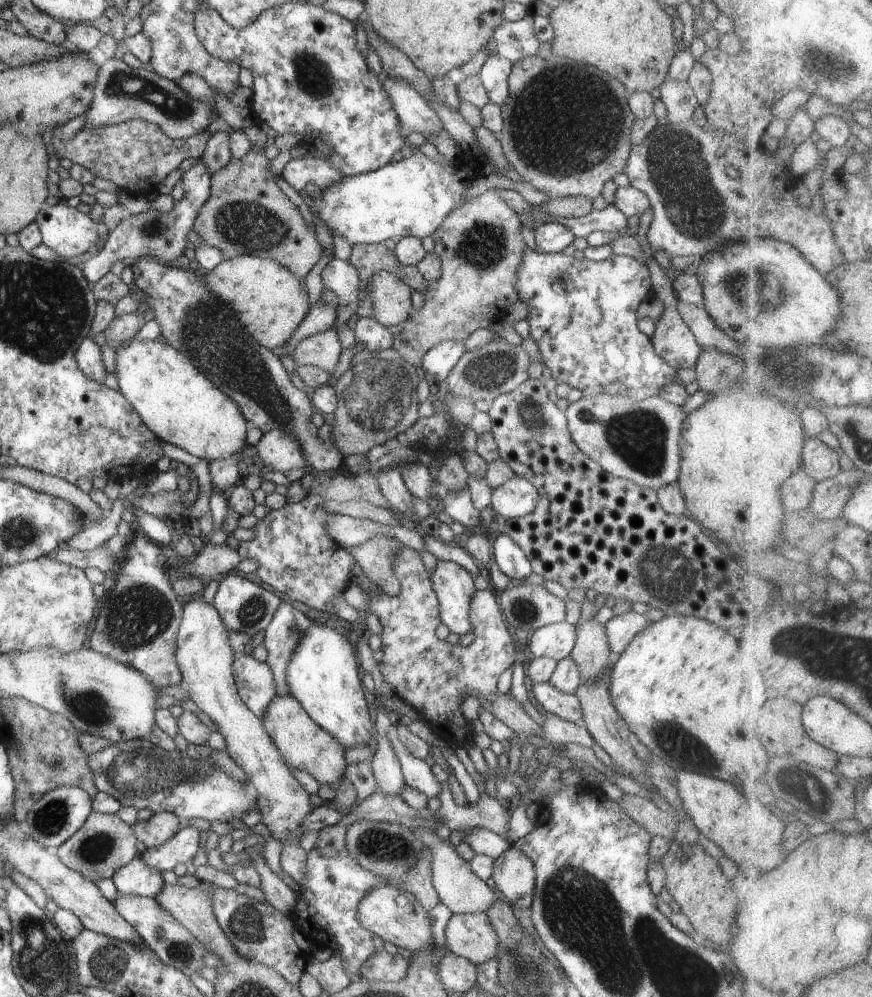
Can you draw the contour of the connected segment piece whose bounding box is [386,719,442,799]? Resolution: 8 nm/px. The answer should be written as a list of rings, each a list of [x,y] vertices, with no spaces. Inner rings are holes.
[[[395,719],[388,728],[388,732],[386,732],[386,738],[388,738],[392,750],[396,752],[396,757],[398,758],[398,762],[400,762],[402,776],[404,776],[406,784],[408,784],[409,788],[426,794],[428,799],[440,797],[442,791],[441,783],[436,780],[431,767],[424,760],[416,758],[414,754],[408,752],[406,746],[404,746],[402,740],[399,738],[400,729],[401,727]]]

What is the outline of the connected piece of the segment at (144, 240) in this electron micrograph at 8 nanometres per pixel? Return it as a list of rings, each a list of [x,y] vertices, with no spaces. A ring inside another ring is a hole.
[[[199,160],[194,163],[188,172],[182,174],[180,180],[184,184],[184,198],[176,201],[174,207],[168,213],[162,213],[158,210],[148,210],[141,214],[133,214],[124,218],[114,230],[109,232],[108,239],[102,247],[102,250],[88,262],[80,265],[83,276],[88,284],[94,284],[111,273],[110,268],[118,260],[137,260],[144,256],[158,258],[158,261],[172,264],[180,256],[185,254],[186,242],[188,242],[188,232],[193,230],[194,220],[208,200],[211,192],[211,175],[208,168]]]

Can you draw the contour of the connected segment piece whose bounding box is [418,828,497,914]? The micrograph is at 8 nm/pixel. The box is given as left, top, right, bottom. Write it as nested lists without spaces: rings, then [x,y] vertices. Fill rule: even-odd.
[[[422,828],[418,831],[423,845],[432,852],[433,884],[440,903],[446,905],[453,914],[457,913],[486,913],[496,901],[497,895],[487,882],[483,882],[472,871],[471,864],[461,858],[454,850],[451,842],[441,840],[432,828]]]

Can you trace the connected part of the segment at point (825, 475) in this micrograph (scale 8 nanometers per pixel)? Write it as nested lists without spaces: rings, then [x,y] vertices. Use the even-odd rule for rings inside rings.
[[[810,437],[804,448],[803,468],[818,482],[838,478],[843,472],[840,454],[817,437]]]

